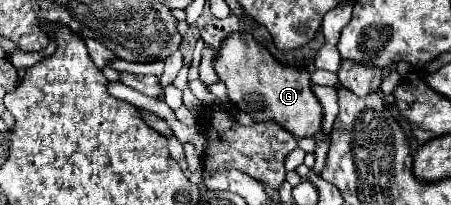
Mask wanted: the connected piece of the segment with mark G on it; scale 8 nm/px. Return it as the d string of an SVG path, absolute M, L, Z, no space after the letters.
M249 31L229 33L215 57L215 73L227 87L227 97L253 121L275 121L291 135L313 137L321 129L323 111L311 91L311 79L305 69L281 65L259 45Z

